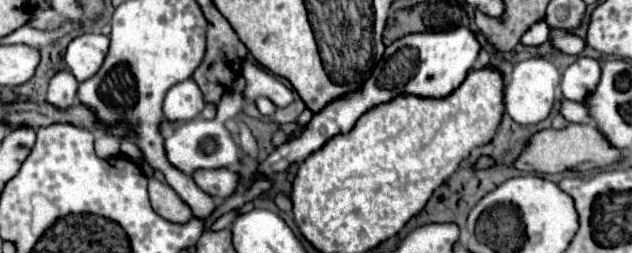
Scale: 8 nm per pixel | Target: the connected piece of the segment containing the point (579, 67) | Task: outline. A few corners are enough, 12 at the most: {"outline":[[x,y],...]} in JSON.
{"outline":[[583,56],[561,78],[567,100],[583,102],[599,82],[595,58]]}

